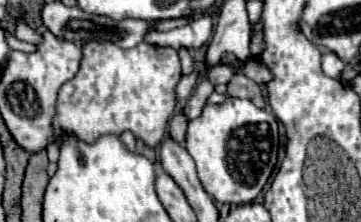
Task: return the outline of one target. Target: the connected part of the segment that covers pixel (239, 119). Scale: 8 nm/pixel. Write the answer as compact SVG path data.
M227 98L223 104L207 104L199 118L189 120L185 148L195 160L199 180L207 194L219 202L247 204L267 184L279 148L277 118L257 108L251 100Z

